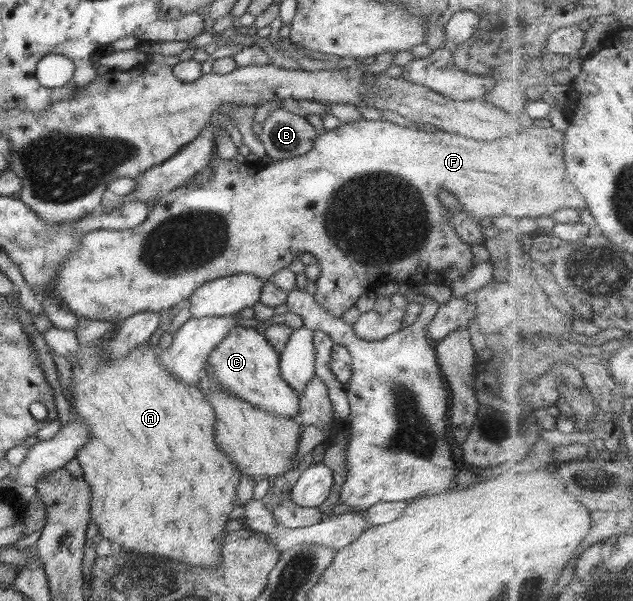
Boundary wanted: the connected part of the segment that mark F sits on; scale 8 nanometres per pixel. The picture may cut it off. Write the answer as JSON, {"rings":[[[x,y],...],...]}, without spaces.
{"rings":[[[360,117],[359,119],[352,122],[347,122],[346,124],[340,123],[337,127],[335,127],[335,129],[330,129],[329,131],[321,130],[314,139],[313,147],[307,153],[305,153],[305,155],[292,157],[291,159],[285,159],[281,161],[271,161],[270,163],[259,165],[254,169],[245,163],[238,163],[235,159],[223,161],[217,154],[213,153],[212,158],[210,159],[208,165],[205,167],[208,168],[208,171],[210,171],[207,181],[198,184],[197,182],[192,182],[191,180],[188,180],[188,182],[186,182],[183,187],[179,186],[177,189],[173,189],[169,193],[159,196],[157,200],[150,205],[151,210],[149,211],[149,214],[147,214],[147,218],[145,218],[145,221],[137,225],[137,227],[131,230],[124,231],[108,231],[105,229],[99,229],[81,235],[79,237],[79,248],[77,248],[77,250],[73,252],[73,254],[69,254],[66,259],[64,259],[63,261],[59,261],[59,264],[57,264],[57,268],[55,268],[55,280],[51,282],[51,286],[49,286],[49,290],[47,290],[47,293],[48,296],[53,296],[54,298],[57,298],[66,308],[69,308],[72,312],[74,312],[74,315],[78,315],[79,317],[88,317],[90,319],[98,319],[108,322],[121,322],[122,320],[127,319],[130,315],[133,314],[138,314],[141,312],[159,313],[162,310],[168,310],[169,308],[177,304],[182,304],[182,302],[184,302],[193,292],[195,292],[195,289],[198,289],[201,285],[203,285],[204,282],[212,281],[213,279],[243,273],[245,275],[255,276],[259,278],[259,280],[270,281],[272,275],[275,275],[275,273],[277,273],[281,269],[289,268],[289,264],[291,263],[291,261],[293,261],[293,259],[297,259],[297,257],[299,259],[302,253],[311,254],[316,260],[316,263],[319,265],[320,273],[317,281],[315,281],[316,287],[313,297],[314,300],[317,302],[317,305],[323,306],[323,309],[326,309],[333,318],[341,317],[341,314],[346,311],[346,309],[349,309],[349,307],[353,307],[355,305],[355,301],[357,301],[357,299],[359,299],[359,297],[361,297],[361,295],[363,295],[365,291],[373,292],[374,288],[378,287],[380,284],[385,284],[386,282],[397,282],[403,283],[405,285],[423,285],[427,283],[450,288],[453,283],[459,280],[459,278],[467,276],[467,274],[469,274],[469,272],[473,270],[475,264],[473,263],[470,251],[471,245],[462,243],[457,238],[457,235],[455,234],[453,228],[451,228],[451,224],[449,224],[449,212],[447,212],[447,210],[443,208],[443,205],[441,204],[441,202],[439,202],[437,196],[440,190],[444,189],[445,191],[451,193],[451,195],[455,197],[455,200],[459,202],[461,206],[463,206],[463,210],[465,210],[465,214],[467,214],[469,218],[475,220],[475,222],[477,223],[483,222],[494,228],[502,227],[508,223],[516,223],[523,218],[538,219],[545,216],[551,217],[553,214],[555,214],[555,211],[559,212],[563,209],[589,210],[589,204],[587,204],[586,197],[578,190],[578,187],[571,181],[571,178],[568,176],[564,158],[566,155],[565,145],[566,140],[564,137],[564,133],[559,131],[559,129],[554,129],[551,125],[548,125],[547,123],[528,122],[527,128],[525,128],[520,134],[506,135],[503,137],[495,138],[491,141],[479,141],[479,143],[477,143],[477,141],[473,141],[472,139],[463,137],[462,135],[441,131],[439,129],[432,128],[429,131],[424,132],[423,130],[416,129],[415,127],[407,128],[399,126],[397,124],[392,124],[391,122],[383,119],[365,120]]]}

